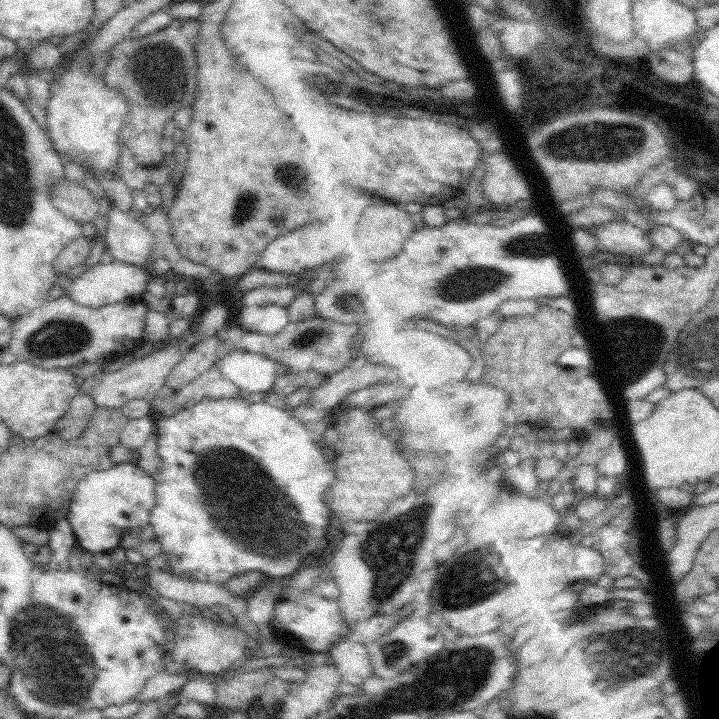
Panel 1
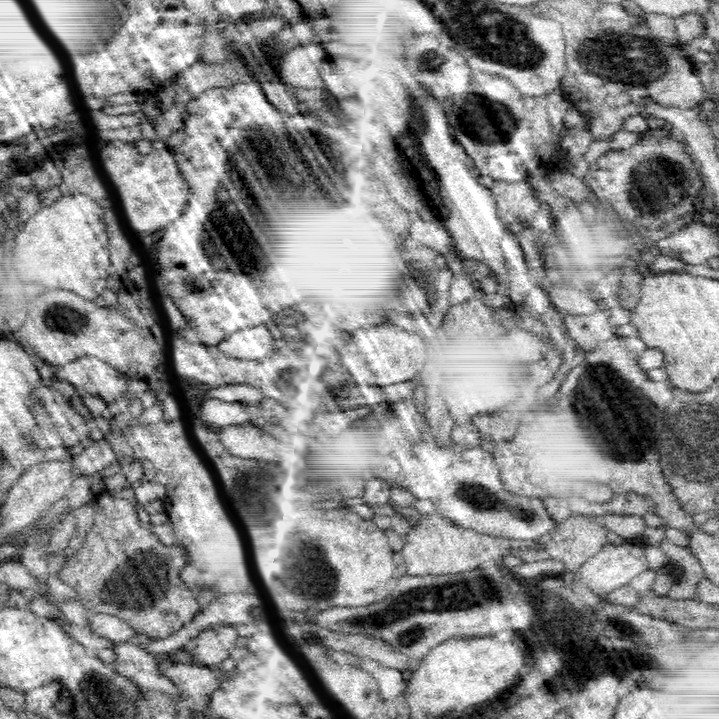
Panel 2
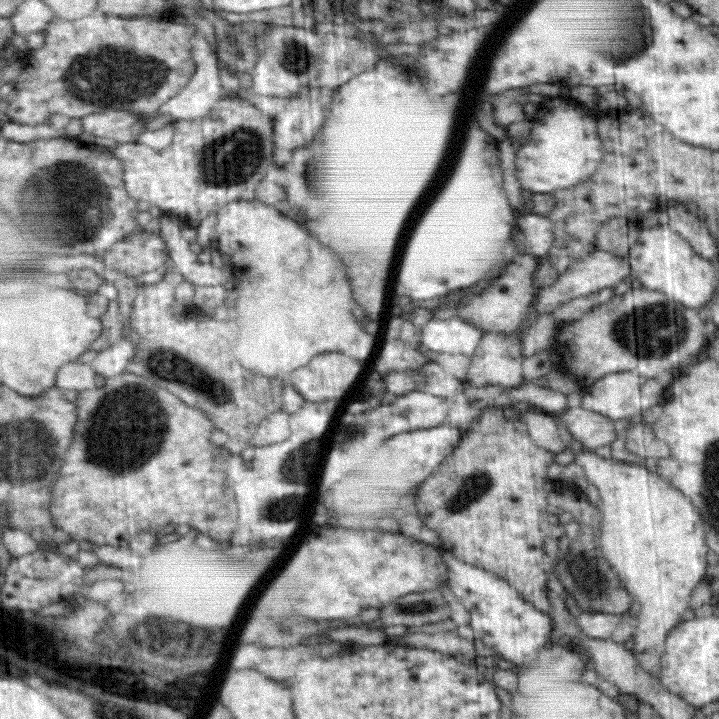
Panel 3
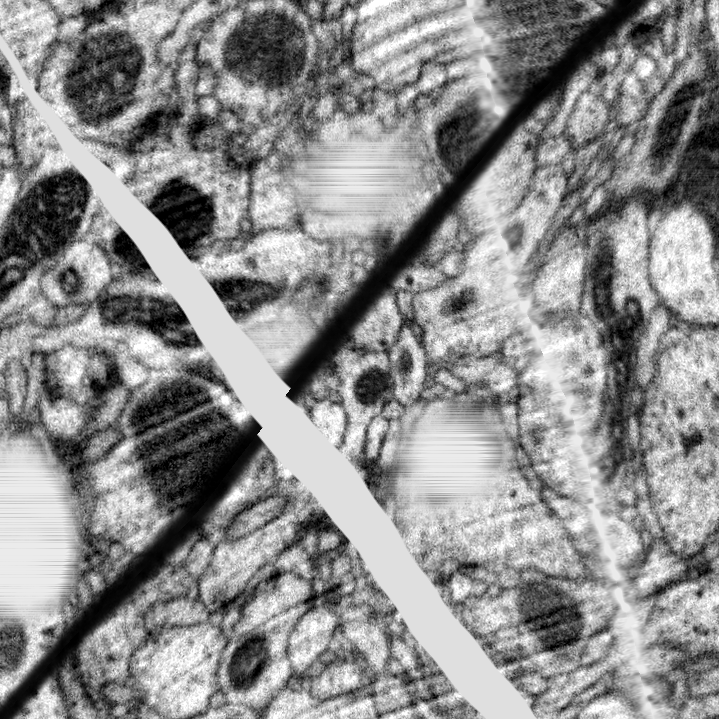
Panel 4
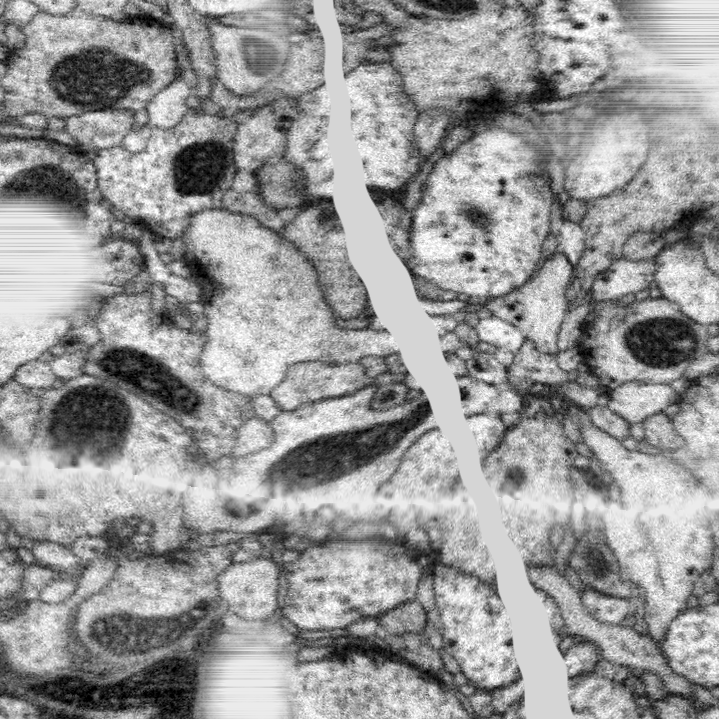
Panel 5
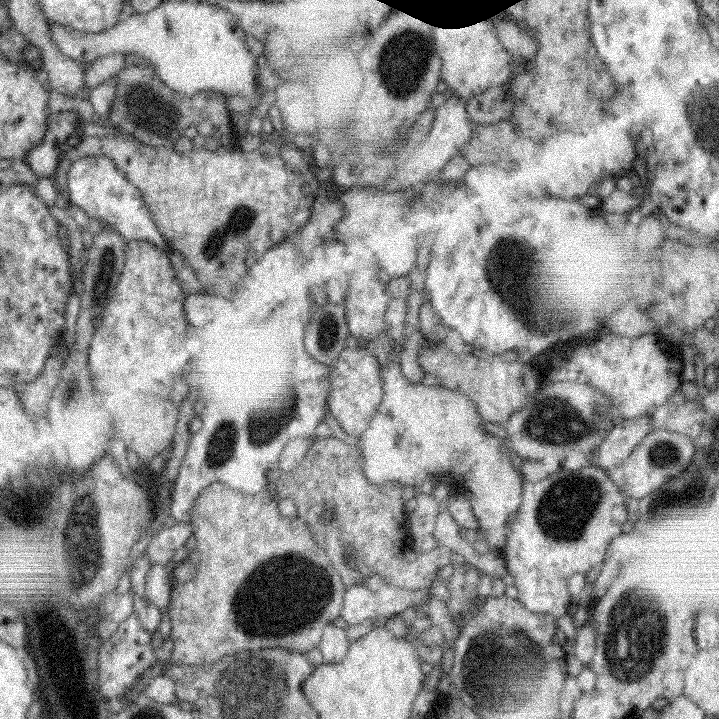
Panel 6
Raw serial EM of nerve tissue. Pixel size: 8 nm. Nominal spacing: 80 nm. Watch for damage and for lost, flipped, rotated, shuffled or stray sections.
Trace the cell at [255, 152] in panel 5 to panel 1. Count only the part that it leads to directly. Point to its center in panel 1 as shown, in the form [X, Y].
[367, 632]

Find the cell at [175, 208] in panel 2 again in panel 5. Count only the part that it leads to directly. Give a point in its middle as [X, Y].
[612, 151]

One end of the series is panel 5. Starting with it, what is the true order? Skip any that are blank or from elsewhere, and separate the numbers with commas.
5, 3, 6, 1, 4, 2

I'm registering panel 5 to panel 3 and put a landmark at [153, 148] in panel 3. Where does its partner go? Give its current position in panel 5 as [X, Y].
[129, 151]

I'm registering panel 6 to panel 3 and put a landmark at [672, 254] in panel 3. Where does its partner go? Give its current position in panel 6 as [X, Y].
[477, 48]

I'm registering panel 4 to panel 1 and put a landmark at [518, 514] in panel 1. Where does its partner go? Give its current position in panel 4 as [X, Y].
[278, 212]

